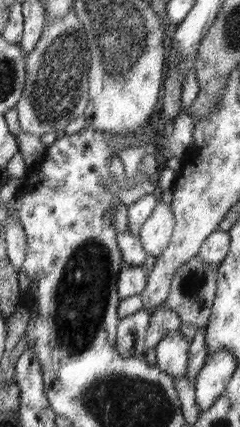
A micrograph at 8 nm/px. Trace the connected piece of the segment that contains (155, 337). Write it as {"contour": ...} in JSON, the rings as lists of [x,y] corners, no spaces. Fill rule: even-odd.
{"contour":[[[159,306],[150,315],[148,329],[146,330],[145,347],[143,347],[143,358],[149,349],[155,349],[157,343],[165,338],[170,332],[180,329],[182,319],[179,314],[167,306]]]}

